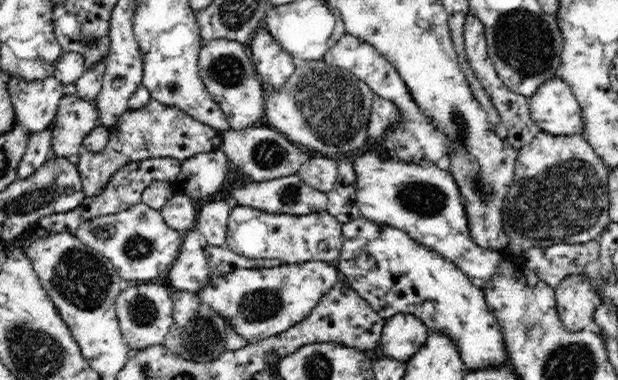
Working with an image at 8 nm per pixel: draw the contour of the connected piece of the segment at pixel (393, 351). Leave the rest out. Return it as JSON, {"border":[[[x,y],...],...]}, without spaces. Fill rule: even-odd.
{"border":[[[399,313],[389,317],[379,339],[383,356],[405,363],[426,343],[430,330],[415,315]]]}

